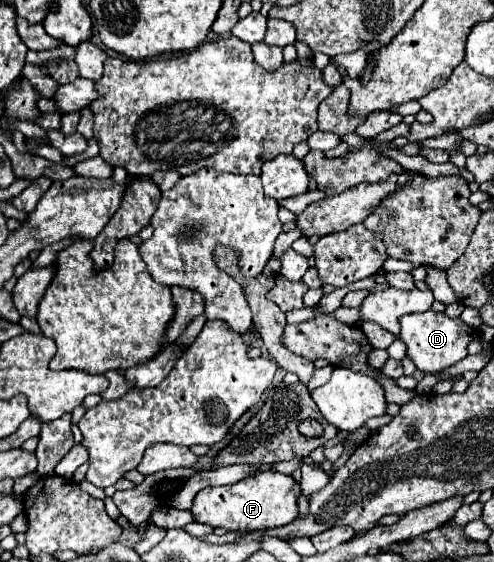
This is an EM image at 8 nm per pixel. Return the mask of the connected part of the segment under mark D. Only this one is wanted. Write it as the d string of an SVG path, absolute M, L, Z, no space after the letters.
M422 312L422 314L406 314L400 318L402 332L400 338L408 346L408 356L414 360L416 368L422 372L442 372L462 358L468 356L468 344L474 340L474 328L462 322L462 318L448 318L444 312Z

